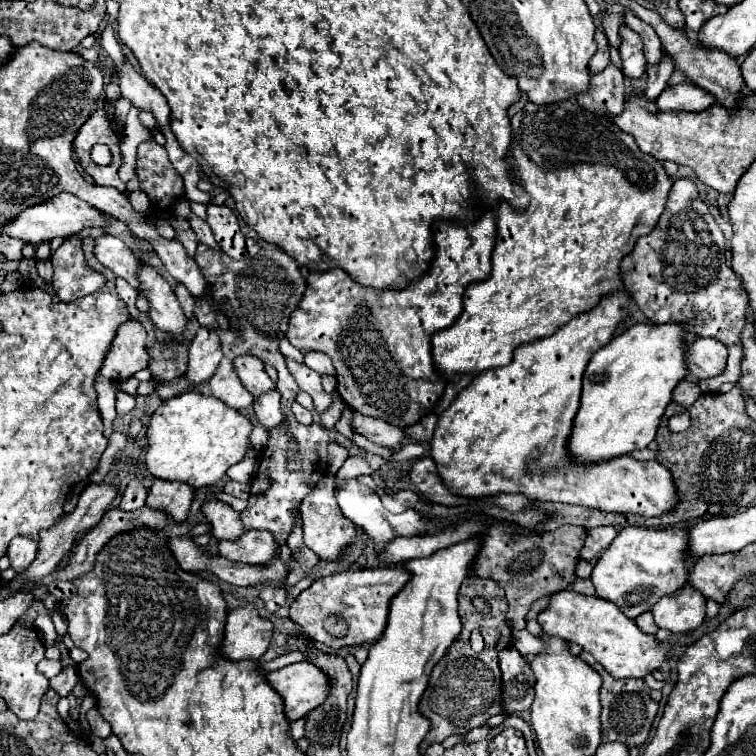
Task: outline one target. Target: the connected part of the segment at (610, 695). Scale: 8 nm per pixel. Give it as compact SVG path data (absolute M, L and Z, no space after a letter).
M581 652L581 660L585 660L593 670L597 670L603 678L601 686L601 728L603 728L603 740L605 742L621 742L627 748L641 748L647 742L653 718L659 710L659 704L649 696L649 688L639 678L623 678L617 680L609 676L605 670L601 670L601 664L593 660L591 654Z

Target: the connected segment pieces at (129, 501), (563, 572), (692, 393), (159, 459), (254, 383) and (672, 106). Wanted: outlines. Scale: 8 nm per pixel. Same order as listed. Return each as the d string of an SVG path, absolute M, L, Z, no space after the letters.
M135 476L135 478L127 484L127 488L125 488L123 496L121 496L121 504L119 504L119 506L121 506L123 510L137 510L137 508L141 508L141 506L145 504L145 498L147 498L145 482L143 482L141 476Z
M501 522L491 526L483 534L483 546L475 562L475 576L493 578L507 592L507 618L511 622L511 628L523 630L525 616L535 600L571 586L577 558L587 538L587 530L581 526L561 526L545 534L511 534L507 532L509 526L515 524Z
M681 380L679 386L673 392L673 400L679 402L683 408L689 408L699 398L699 394L701 394L701 390L699 390L699 386L695 382Z
M185 392L165 400L157 412L153 412L147 430L149 452L145 464L157 478L187 482L193 488L211 486L225 476L229 466L247 456L251 430L251 420L243 412L229 408L223 400L199 392Z
M239 356L235 360L235 370L243 386L253 394L257 400L261 394L275 390L275 382L263 370L263 362L255 356Z
M677 84L669 86L661 92L661 96L655 100L657 110L687 110L687 112L701 112L709 108L715 102L715 98L701 90L697 84Z

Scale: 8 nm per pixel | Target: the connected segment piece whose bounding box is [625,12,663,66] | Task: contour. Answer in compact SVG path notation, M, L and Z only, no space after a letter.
M625 12L625 24L643 38L647 64L649 64L649 66L659 64L661 58L663 58L663 50L661 50L661 42L659 42L659 36L655 34L655 30L653 30L647 22L639 20L637 16L633 16L633 14L629 14L629 12Z

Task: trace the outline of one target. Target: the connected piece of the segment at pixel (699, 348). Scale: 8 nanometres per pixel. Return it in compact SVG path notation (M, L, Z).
M697 338L687 344L687 372L691 376L711 378L725 370L727 348L715 338Z

